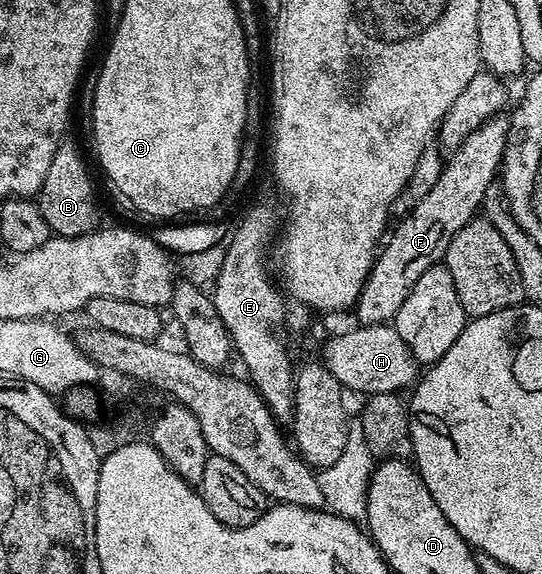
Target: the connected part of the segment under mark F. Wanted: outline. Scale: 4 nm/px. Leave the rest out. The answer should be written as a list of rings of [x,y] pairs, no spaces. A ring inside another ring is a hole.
[[[500,112],[485,120],[485,124],[477,127],[444,163],[441,176],[437,184],[433,184],[429,196],[423,197],[411,214],[398,219],[399,227],[390,231],[385,245],[376,253],[371,274],[354,304],[354,321],[358,325],[386,326],[394,323],[397,312],[401,312],[401,304],[405,304],[409,292],[413,292],[413,284],[417,284],[429,268],[446,259],[453,236],[457,236],[457,232],[461,232],[461,228],[480,213],[487,192],[500,173],[510,130],[511,119],[506,113]]]

